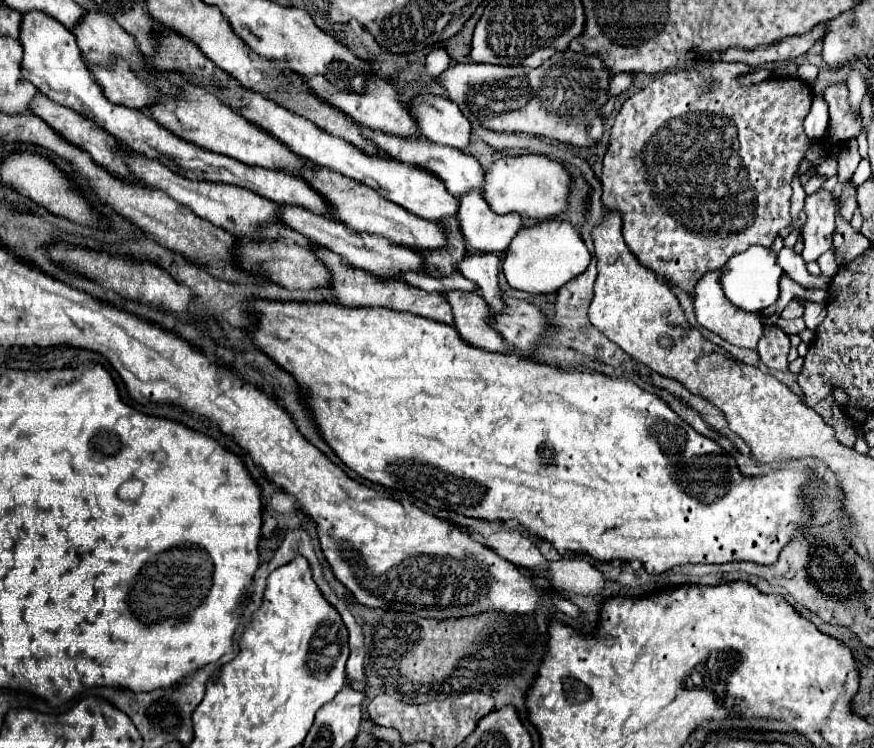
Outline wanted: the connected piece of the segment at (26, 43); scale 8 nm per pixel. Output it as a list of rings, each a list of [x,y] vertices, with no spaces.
[[[31,11],[31,15],[23,15],[21,23],[21,37],[19,37],[25,53],[23,53],[23,63],[21,71],[27,81],[31,81],[43,95],[47,95],[51,101],[61,103],[63,107],[69,107],[83,115],[85,119],[95,121],[99,127],[103,127],[107,133],[111,133],[115,139],[121,143],[127,143],[127,147],[151,155],[153,159],[163,159],[165,163],[171,163],[177,171],[183,171],[185,175],[191,175],[193,179],[211,179],[219,183],[231,183],[239,185],[245,189],[251,189],[253,193],[259,193],[275,203],[289,205],[289,207],[301,207],[317,215],[329,215],[331,207],[327,205],[329,201],[313,191],[309,183],[303,179],[291,177],[283,171],[271,171],[265,167],[251,167],[245,163],[239,163],[235,159],[227,159],[227,155],[219,155],[201,147],[195,147],[193,143],[187,143],[155,123],[151,117],[147,117],[139,109],[131,109],[125,105],[111,103],[103,87],[95,81],[93,73],[89,71],[83,53],[75,41],[75,35],[63,27],[57,19],[51,19],[49,15],[43,15],[41,11]]]

